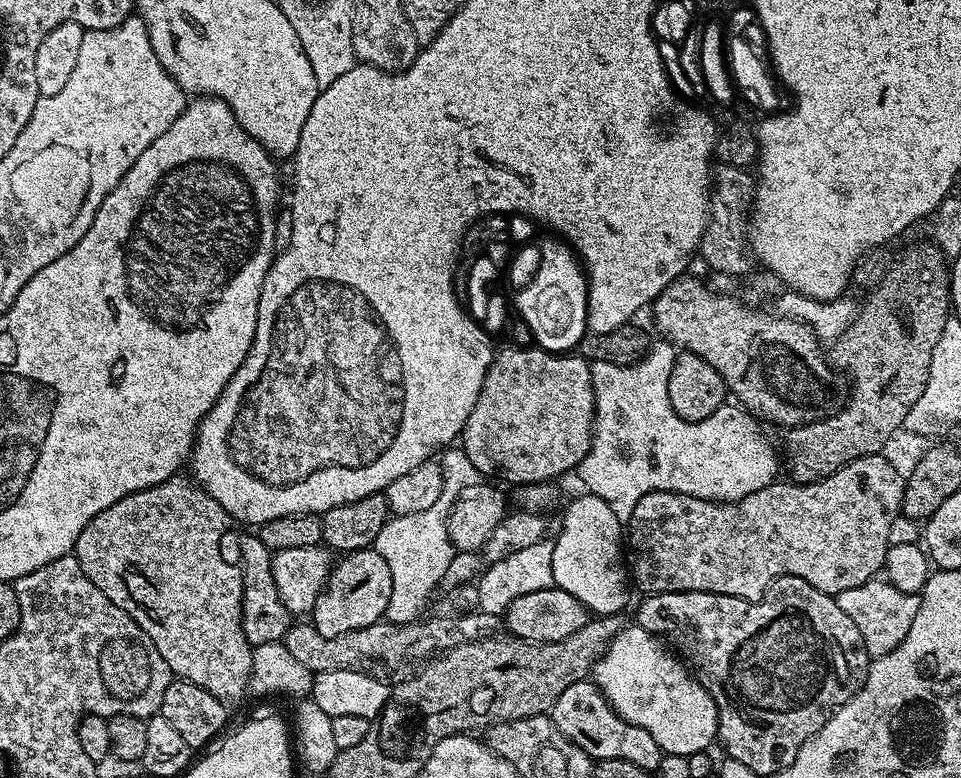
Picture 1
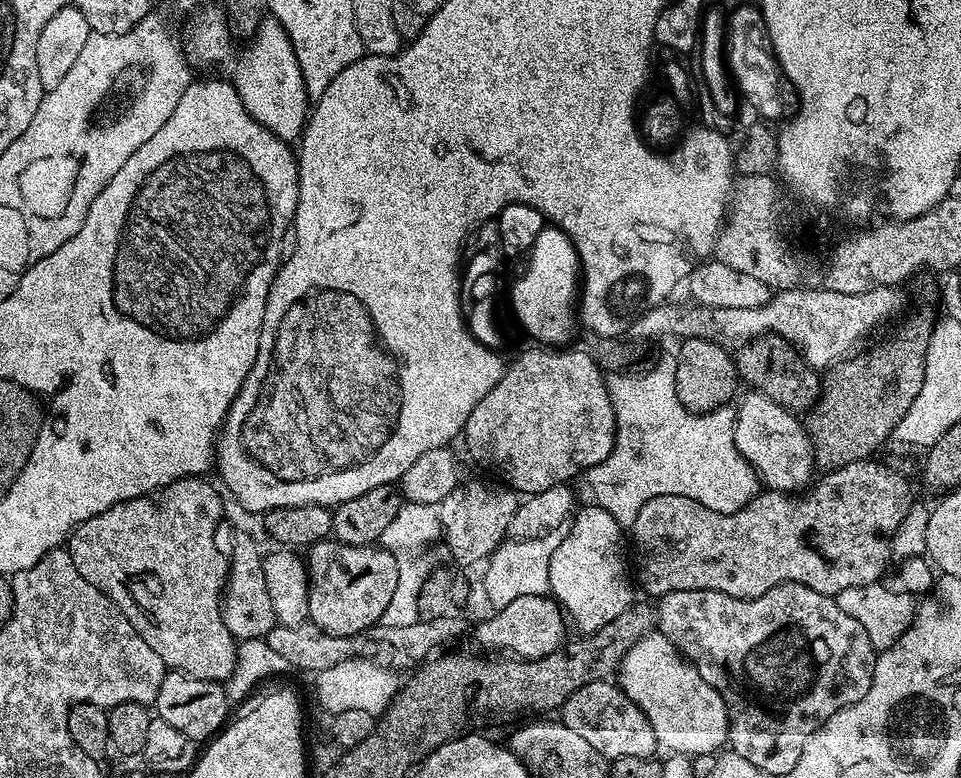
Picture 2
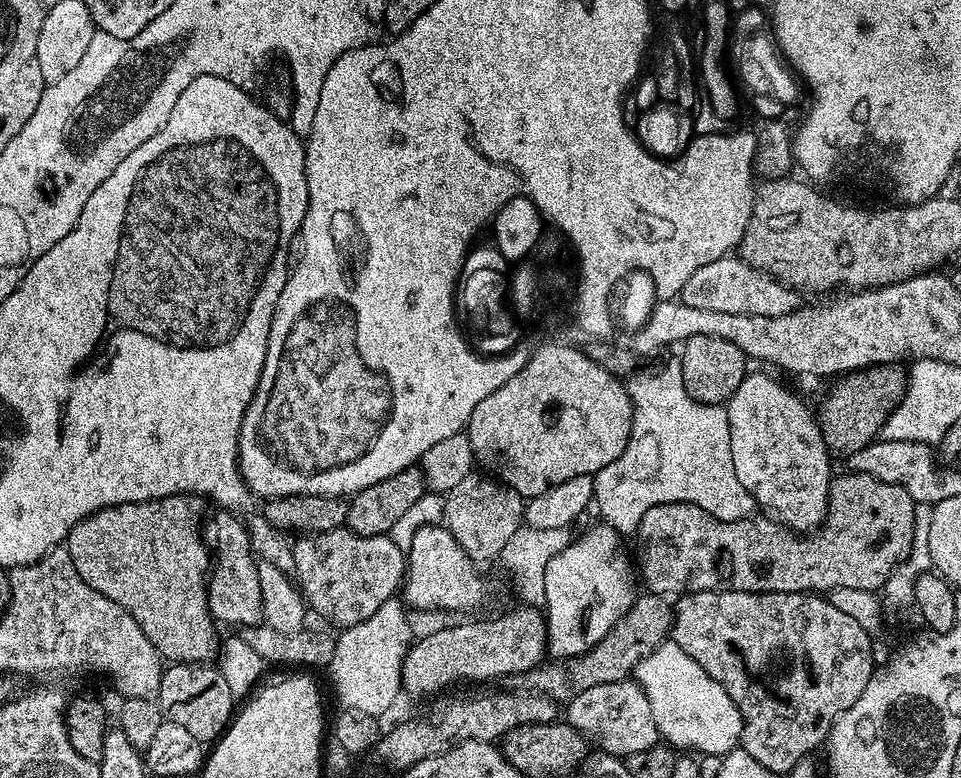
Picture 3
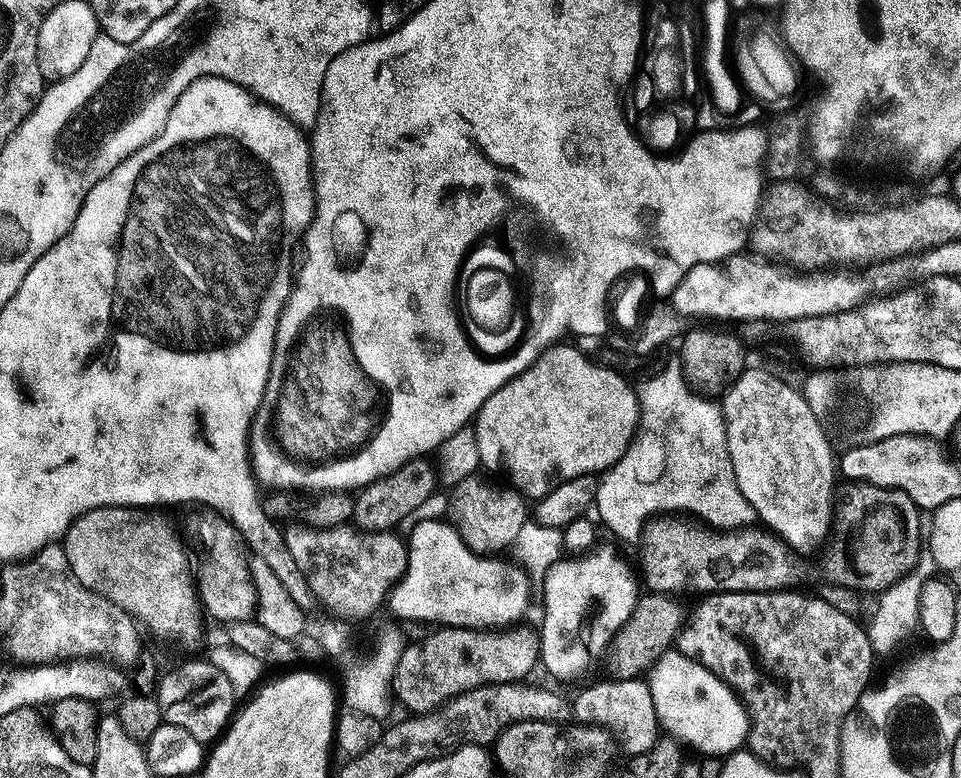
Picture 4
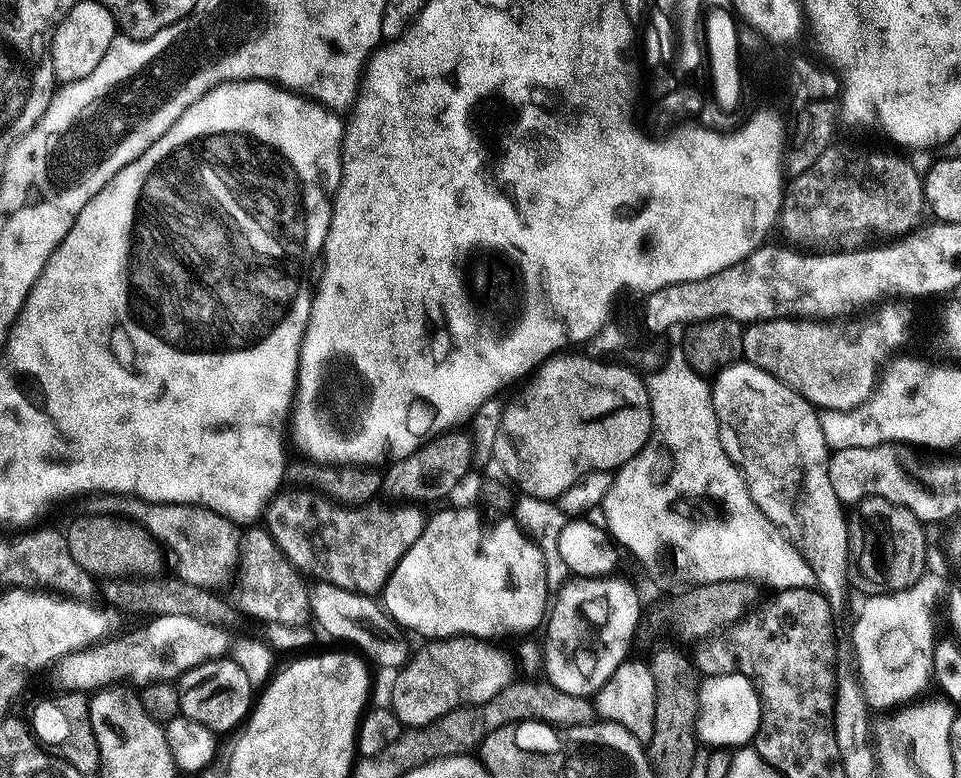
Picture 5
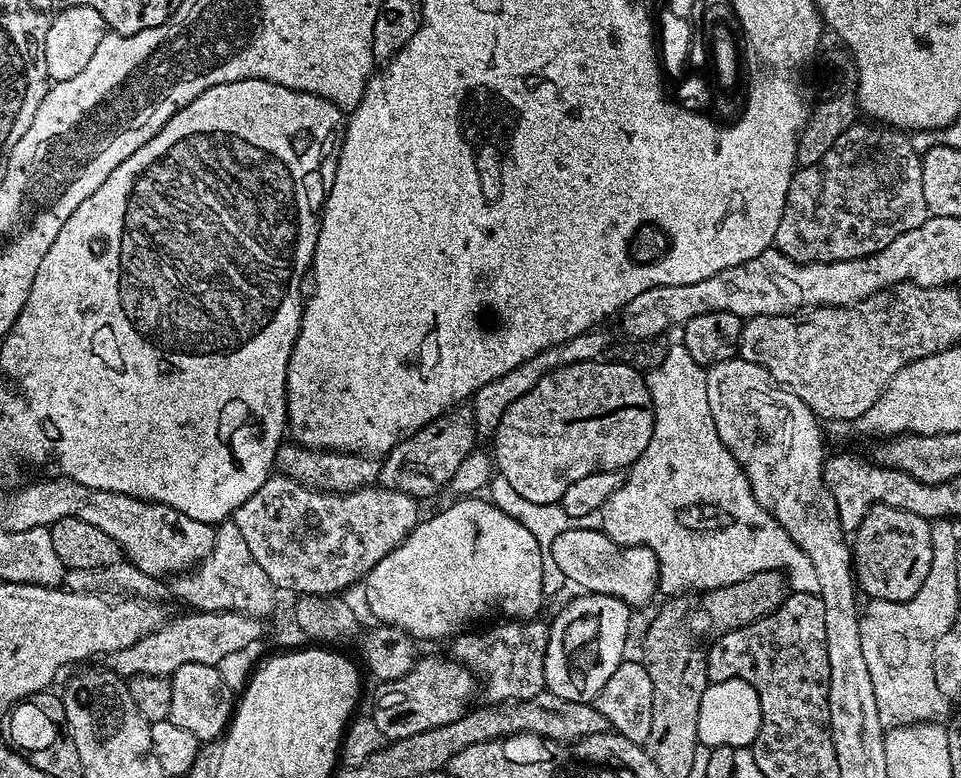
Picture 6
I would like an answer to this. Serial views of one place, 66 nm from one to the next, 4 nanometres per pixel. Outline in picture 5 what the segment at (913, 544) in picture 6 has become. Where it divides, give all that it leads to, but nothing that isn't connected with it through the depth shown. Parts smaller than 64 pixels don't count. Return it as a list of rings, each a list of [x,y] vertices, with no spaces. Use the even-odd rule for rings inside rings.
[[[867,496],[847,513],[847,522],[850,576],[864,594],[901,592],[922,578],[930,541],[924,537],[925,525],[906,506],[881,496]]]

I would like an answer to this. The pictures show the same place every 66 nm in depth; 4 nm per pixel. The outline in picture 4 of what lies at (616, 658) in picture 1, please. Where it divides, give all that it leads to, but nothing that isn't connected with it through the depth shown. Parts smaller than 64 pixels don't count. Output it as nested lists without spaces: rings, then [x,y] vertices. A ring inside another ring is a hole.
[[[669,650],[663,652],[652,665],[646,676],[648,689],[654,698],[654,710],[660,720],[661,729],[670,736],[677,738],[681,745],[693,748],[704,756],[727,758],[733,752],[743,749],[748,738],[748,709],[733,692],[725,680],[720,680],[706,666],[697,660],[686,658],[680,652]]]

